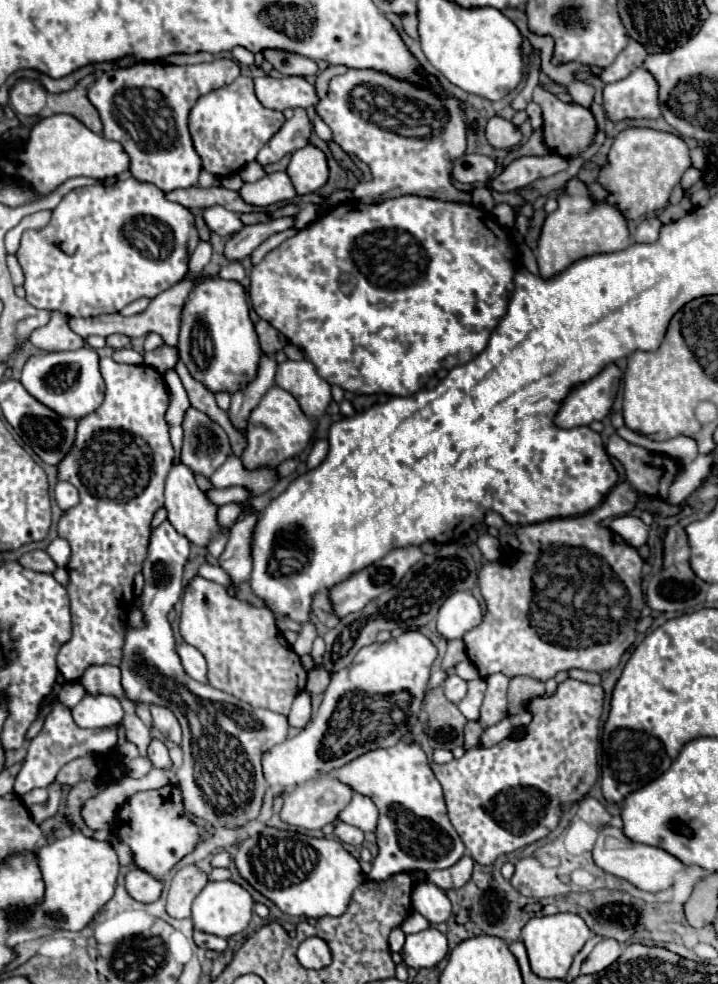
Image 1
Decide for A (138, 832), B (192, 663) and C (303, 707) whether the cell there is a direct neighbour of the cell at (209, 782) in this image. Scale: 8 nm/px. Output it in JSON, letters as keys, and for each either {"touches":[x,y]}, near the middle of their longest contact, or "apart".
{"A":{"touches":[183,798]},"B":{"touches":[184,669]},"C":{"touches":[288,722]}}

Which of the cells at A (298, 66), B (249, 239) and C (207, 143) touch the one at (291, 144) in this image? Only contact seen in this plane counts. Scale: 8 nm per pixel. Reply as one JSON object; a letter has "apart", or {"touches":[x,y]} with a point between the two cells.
{"A":"apart","B":"apart","C":{"touches":[269,139]}}

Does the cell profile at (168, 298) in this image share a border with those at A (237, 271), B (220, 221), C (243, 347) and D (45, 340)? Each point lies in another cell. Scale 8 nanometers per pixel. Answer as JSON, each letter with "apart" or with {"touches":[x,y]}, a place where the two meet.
{"A":"apart","B":"apart","C":{"touches":[180,313]},"D":{"touches":[72,330]}}

